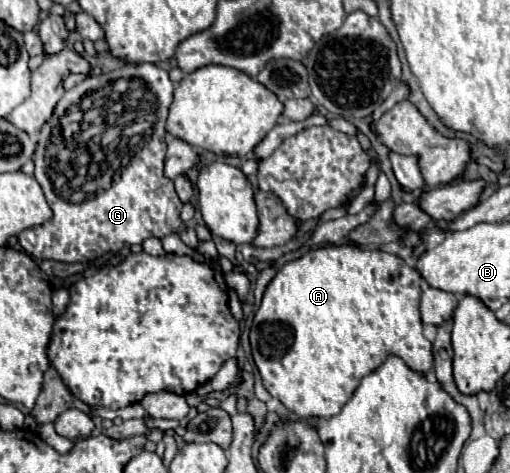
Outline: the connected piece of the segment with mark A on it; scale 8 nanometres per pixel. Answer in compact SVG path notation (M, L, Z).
M323 247L283 265L269 283L251 327L253 359L263 387L303 419L329 419L351 399L359 381L381 367L389 355L401 357L407 367L427 375L433 367L433 353L423 337L419 297L421 275L401 257L379 249Z

